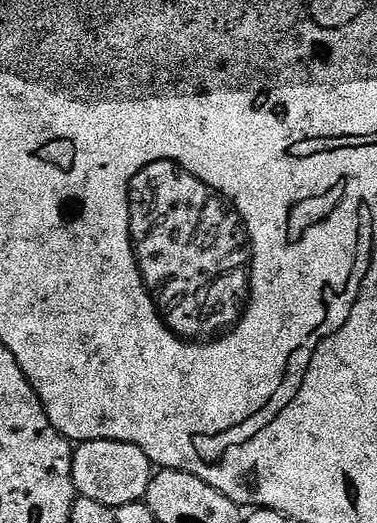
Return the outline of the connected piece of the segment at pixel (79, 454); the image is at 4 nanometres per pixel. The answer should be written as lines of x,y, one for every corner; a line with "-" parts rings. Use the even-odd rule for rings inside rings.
93,440
81,442
74,447
71,455
73,464
73,484
80,498
97,500
97,504
117,507
121,504
133,504
146,499
148,485
155,470
153,464
141,448
128,442
113,440

